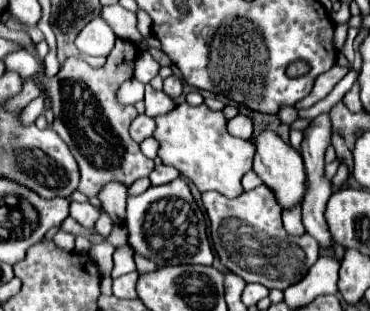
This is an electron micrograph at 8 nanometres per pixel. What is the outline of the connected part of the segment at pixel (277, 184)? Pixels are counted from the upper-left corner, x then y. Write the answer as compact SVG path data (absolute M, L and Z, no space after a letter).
M262 131L254 143L256 143L254 173L262 179L264 185L268 185L268 189L272 189L282 209L288 209L288 205L300 205L300 199L304 197L304 189L306 189L306 173L304 173L304 163L300 153L294 147L286 145L272 131Z

